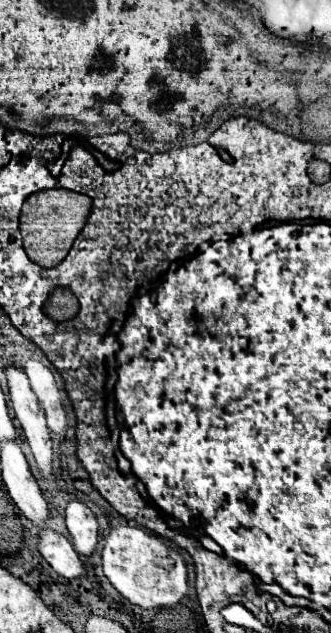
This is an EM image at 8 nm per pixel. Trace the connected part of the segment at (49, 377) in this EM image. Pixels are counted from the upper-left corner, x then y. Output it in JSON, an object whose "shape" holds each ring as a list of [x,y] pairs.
{"shape":[[[23,359],[21,369],[27,373],[27,377],[31,381],[31,389],[35,391],[39,405],[45,411],[47,427],[51,431],[63,435],[65,427],[67,427],[67,415],[65,415],[65,409],[61,405],[61,393],[59,393],[59,387],[55,383],[53,371],[35,359]]]}

